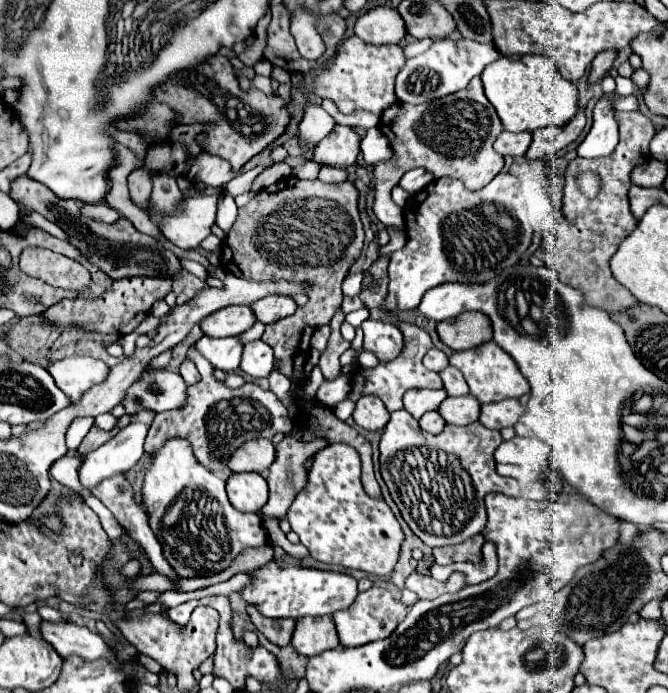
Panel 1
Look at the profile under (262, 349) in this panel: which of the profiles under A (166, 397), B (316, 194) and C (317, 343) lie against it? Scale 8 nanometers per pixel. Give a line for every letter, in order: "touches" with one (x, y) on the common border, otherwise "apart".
A: apart
B: touches (271, 347)
C: apart

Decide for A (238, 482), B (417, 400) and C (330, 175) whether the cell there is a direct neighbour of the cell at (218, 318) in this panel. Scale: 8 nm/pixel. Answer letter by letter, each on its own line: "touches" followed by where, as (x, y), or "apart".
A: apart
B: apart
C: apart

